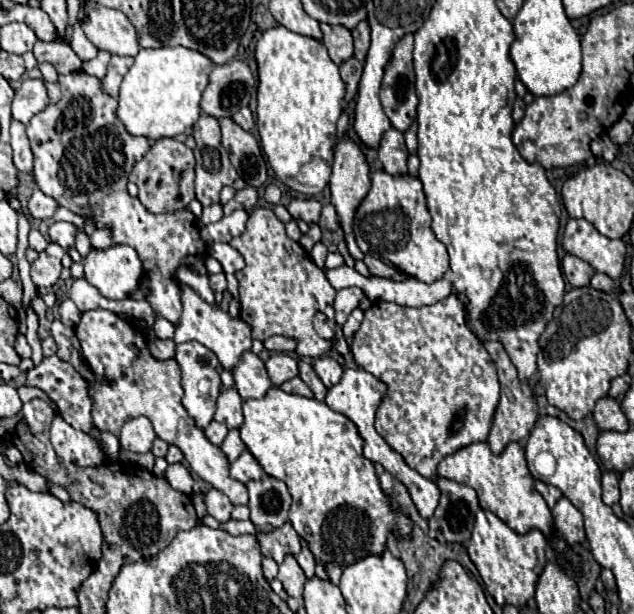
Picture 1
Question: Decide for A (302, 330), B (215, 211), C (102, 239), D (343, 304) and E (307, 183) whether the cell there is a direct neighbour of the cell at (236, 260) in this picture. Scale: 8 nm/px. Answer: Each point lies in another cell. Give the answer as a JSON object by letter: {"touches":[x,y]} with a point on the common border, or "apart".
{"A":{"touches":[241,256]},"B":"apart","C":"apart","D":"apart","E":"apart"}

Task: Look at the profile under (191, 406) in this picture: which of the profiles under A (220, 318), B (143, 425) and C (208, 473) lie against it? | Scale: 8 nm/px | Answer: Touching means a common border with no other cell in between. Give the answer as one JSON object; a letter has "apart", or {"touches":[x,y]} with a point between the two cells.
{"A":{"touches":[205,346]},"B":"apart","C":{"touches":[183,395]}}

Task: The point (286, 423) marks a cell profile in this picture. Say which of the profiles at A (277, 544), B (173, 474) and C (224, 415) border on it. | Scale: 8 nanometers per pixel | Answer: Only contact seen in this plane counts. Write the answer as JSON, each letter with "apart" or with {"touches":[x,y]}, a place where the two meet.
{"A":{"touches":[294,529]},"B":"apart","C":{"touches":[242,414]}}

